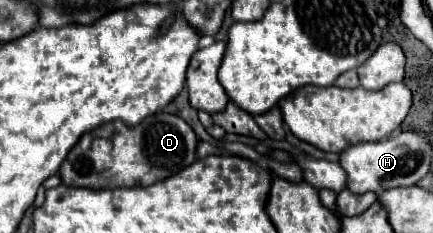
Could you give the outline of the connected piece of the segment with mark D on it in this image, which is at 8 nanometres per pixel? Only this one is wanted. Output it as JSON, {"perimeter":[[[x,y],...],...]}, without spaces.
{"perimeter":[[[156,112],[136,126],[126,126],[122,120],[114,120],[78,140],[68,152],[60,176],[64,184],[80,188],[150,186],[190,166],[196,160],[196,144],[198,138],[194,130],[174,114]]]}

